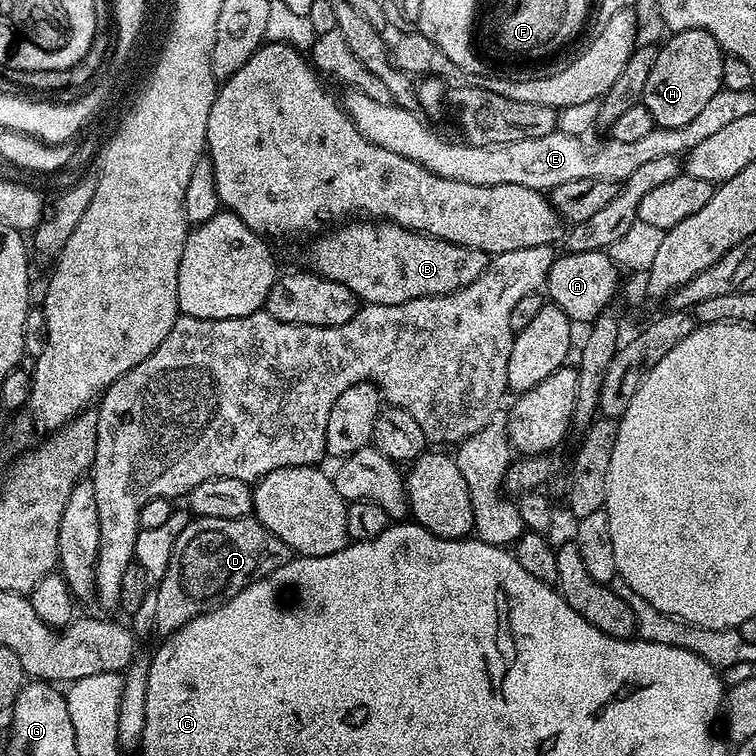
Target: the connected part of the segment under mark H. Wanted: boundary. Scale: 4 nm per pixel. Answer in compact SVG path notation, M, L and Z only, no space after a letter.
M691 28L667 37L669 40L659 45L654 67L650 69L650 78L646 78L643 103L652 115L653 125L662 128L681 128L686 126L695 116L706 107L706 102L718 94L722 84L722 66L726 53L718 46L718 42L706 30Z

